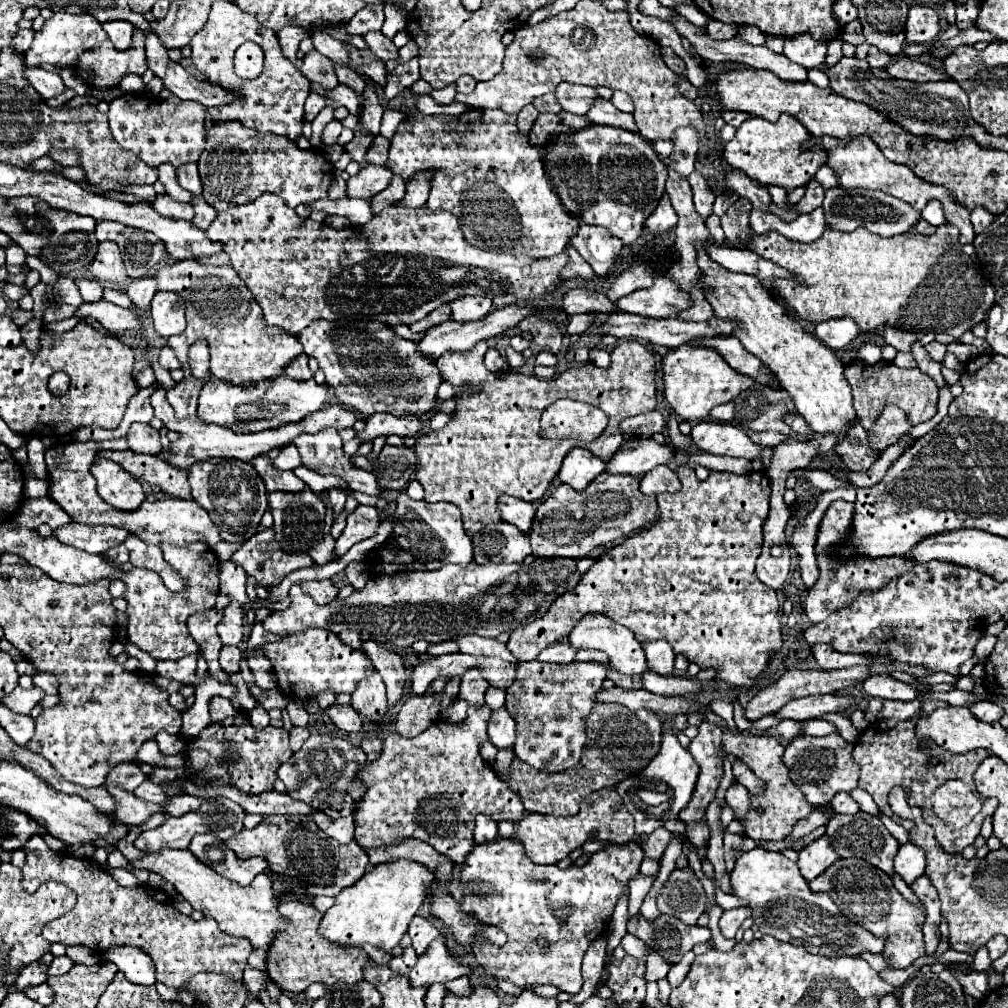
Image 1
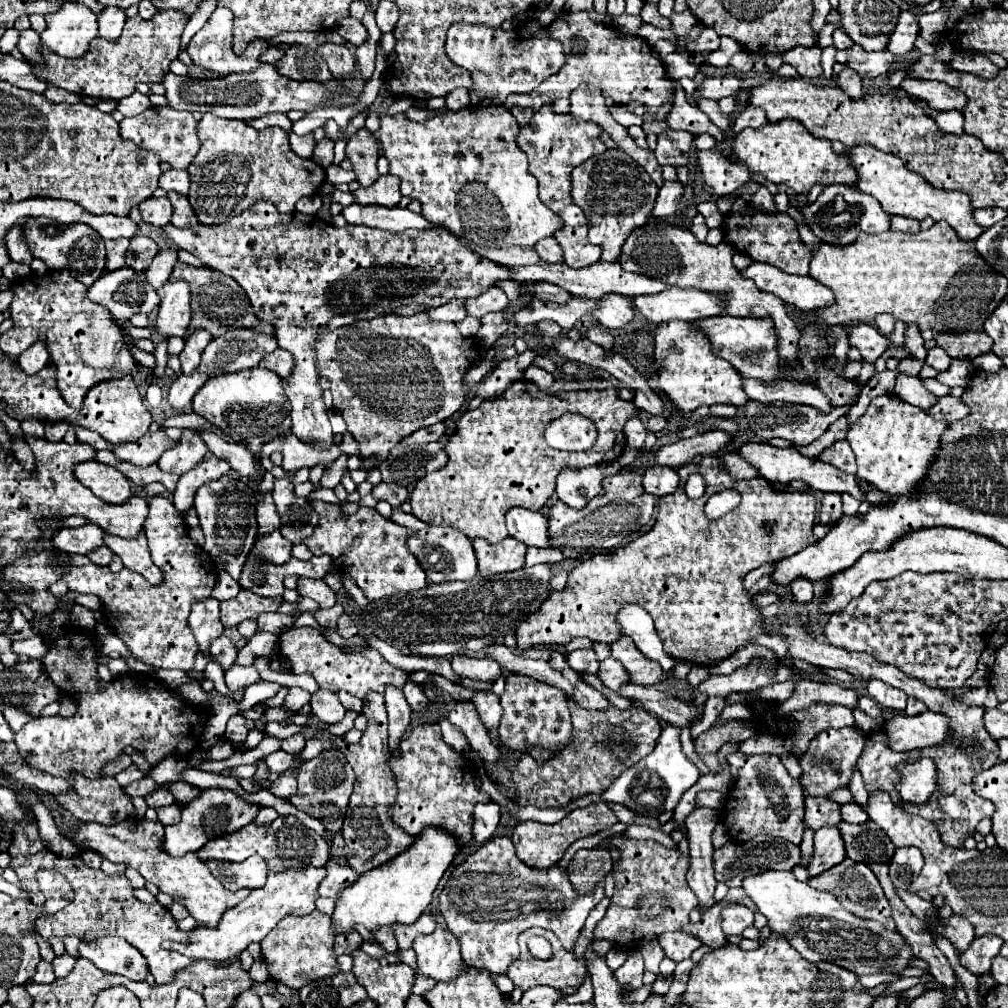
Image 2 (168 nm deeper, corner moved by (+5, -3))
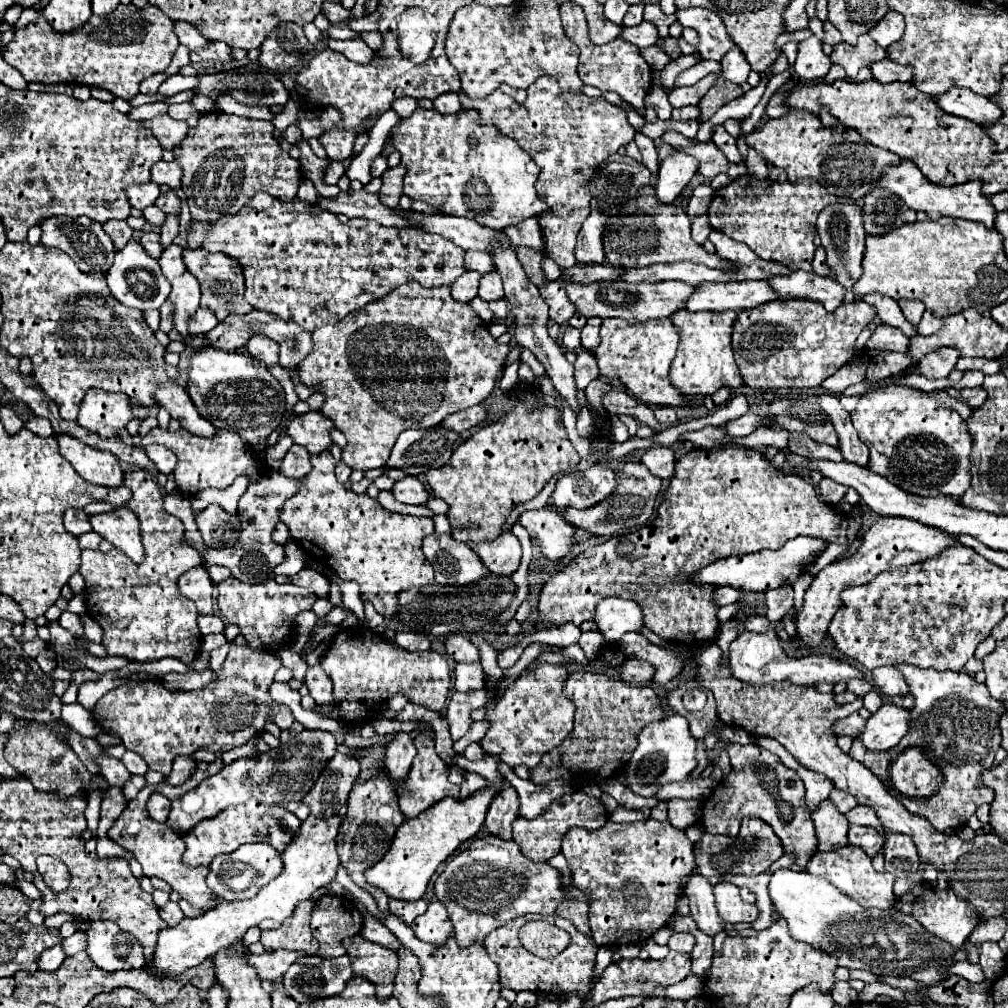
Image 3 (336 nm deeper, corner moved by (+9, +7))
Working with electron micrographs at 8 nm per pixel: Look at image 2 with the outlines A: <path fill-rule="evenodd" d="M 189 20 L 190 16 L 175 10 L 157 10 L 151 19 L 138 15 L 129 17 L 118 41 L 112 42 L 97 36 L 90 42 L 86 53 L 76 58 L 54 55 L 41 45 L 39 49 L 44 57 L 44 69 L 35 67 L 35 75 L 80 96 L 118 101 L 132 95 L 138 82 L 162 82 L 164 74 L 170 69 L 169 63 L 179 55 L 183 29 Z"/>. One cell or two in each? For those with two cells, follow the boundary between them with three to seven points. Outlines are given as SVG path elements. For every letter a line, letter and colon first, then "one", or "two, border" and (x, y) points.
A: one

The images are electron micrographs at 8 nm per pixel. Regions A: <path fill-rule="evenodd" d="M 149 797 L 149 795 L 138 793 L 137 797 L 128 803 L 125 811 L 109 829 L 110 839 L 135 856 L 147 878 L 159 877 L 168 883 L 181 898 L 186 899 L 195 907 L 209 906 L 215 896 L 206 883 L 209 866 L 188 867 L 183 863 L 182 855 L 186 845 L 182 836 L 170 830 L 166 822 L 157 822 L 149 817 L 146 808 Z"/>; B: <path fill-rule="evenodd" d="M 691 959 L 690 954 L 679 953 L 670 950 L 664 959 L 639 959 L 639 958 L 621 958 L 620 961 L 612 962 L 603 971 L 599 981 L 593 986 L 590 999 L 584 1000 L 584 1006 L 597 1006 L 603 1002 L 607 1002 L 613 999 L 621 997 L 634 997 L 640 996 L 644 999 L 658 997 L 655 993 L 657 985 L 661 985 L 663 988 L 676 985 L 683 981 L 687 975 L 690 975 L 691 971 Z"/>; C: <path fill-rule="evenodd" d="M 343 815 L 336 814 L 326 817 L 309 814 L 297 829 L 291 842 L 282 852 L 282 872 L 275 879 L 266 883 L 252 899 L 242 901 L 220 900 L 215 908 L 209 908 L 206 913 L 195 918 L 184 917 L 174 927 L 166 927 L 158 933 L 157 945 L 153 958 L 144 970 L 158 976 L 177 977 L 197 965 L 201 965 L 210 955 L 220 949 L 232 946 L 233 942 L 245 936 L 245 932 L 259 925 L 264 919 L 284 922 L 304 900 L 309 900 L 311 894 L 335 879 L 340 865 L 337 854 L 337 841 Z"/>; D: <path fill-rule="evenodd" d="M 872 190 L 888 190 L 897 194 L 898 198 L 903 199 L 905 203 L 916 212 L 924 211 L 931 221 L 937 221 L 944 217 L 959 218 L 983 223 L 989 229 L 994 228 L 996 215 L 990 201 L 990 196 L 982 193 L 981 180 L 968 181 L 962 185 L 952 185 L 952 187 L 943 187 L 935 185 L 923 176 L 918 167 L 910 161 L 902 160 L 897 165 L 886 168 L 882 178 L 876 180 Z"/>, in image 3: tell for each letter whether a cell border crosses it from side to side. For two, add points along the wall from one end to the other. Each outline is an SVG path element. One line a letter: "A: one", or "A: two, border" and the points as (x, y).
A: one
B: one
C: one
D: one

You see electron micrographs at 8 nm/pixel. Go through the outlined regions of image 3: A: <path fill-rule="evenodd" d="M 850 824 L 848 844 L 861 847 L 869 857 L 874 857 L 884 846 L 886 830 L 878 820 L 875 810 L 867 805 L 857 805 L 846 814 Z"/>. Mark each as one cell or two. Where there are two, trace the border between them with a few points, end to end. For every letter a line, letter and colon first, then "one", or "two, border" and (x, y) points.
A: two, border (850, 824), (870, 826), (884, 839)

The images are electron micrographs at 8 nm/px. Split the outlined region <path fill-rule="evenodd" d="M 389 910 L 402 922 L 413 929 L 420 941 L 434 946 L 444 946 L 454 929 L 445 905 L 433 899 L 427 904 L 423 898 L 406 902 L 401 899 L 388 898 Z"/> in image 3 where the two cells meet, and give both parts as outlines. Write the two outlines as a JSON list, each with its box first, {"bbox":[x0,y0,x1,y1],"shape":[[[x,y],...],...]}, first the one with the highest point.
[{"bbox":[388,898,428,926],"shape":[[[388,898],[388,906],[392,914],[397,915],[397,917],[402,919],[402,922],[410,926],[417,916],[422,915],[427,911],[428,904],[423,900],[423,898],[417,899],[417,901],[413,902]]]},{"bbox":[410,898,454,946],"shape":[[[438,898],[428,904],[427,911],[417,916],[410,927],[417,939],[434,946],[444,946],[448,937],[454,934],[447,908]]]}]

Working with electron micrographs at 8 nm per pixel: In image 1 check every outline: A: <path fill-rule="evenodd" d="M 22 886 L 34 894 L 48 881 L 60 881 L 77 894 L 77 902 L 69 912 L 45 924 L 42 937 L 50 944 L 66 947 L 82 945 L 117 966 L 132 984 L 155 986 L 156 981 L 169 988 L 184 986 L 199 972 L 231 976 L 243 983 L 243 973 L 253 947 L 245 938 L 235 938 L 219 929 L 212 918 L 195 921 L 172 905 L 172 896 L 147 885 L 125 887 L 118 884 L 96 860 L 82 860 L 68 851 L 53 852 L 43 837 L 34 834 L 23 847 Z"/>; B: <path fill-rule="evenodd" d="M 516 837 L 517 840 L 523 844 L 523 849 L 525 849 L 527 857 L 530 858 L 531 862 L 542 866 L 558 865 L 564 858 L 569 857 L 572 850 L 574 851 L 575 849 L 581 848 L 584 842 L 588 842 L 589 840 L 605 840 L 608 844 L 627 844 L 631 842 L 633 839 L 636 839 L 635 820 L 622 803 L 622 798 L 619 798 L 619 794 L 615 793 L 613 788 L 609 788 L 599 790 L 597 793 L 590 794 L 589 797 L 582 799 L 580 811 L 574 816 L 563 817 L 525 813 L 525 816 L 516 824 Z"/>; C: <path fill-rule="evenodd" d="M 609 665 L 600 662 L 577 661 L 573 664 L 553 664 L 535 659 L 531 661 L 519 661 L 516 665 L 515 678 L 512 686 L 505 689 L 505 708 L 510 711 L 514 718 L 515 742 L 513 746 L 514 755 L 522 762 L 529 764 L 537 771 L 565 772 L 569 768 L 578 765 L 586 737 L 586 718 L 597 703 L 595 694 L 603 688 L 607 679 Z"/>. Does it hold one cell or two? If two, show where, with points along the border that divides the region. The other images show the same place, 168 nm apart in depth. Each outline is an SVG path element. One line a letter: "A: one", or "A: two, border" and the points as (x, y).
A: two, border (101, 954), (104, 949), (112, 944), (136, 945), (152, 960), (157, 980)
B: one
C: one

